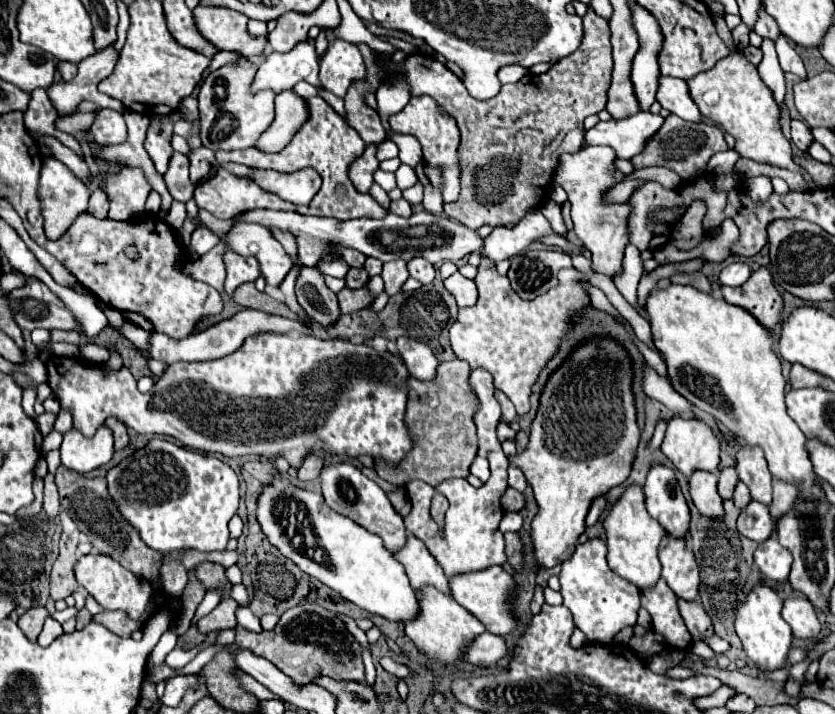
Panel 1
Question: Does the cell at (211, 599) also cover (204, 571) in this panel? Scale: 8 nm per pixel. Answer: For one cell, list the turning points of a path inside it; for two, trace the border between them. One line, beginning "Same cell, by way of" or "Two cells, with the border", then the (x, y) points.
Two cells, with the border (208, 591), (222, 588), (222, 598)

